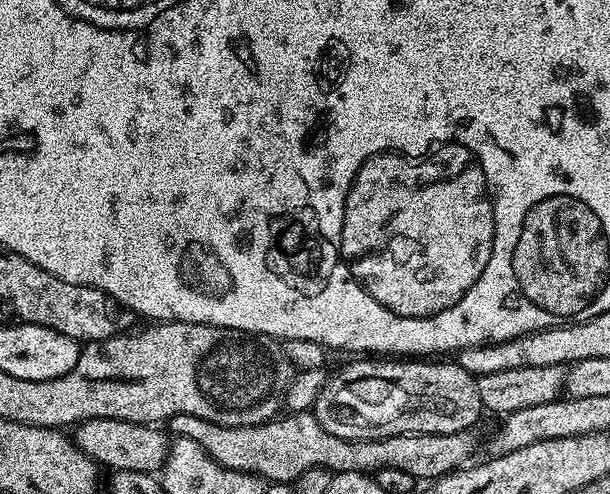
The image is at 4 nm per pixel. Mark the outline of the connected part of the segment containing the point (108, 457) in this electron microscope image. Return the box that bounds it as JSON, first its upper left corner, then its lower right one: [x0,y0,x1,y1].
[74,419,169,473]

